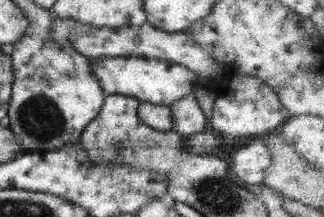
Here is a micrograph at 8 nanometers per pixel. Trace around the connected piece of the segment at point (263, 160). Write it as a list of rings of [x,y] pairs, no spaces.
[[[254,137],[253,143],[239,148],[231,154],[229,167],[241,181],[251,184],[262,183],[267,170],[273,164],[272,151],[261,137]]]

